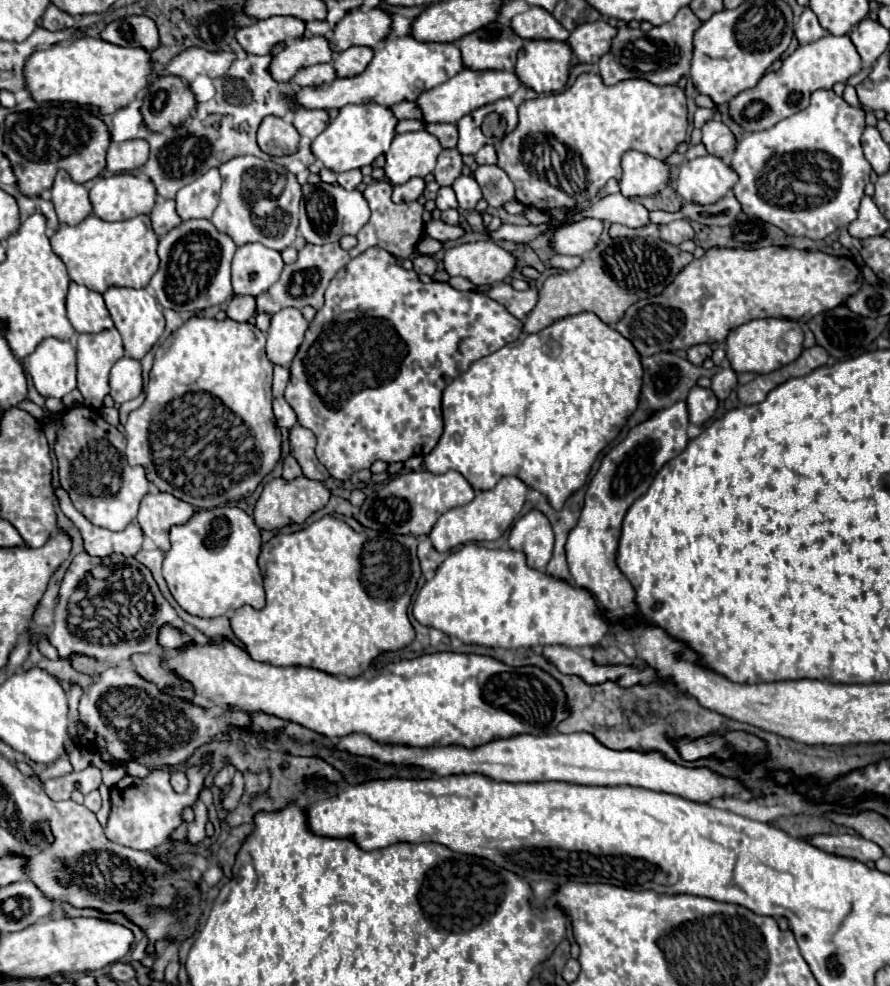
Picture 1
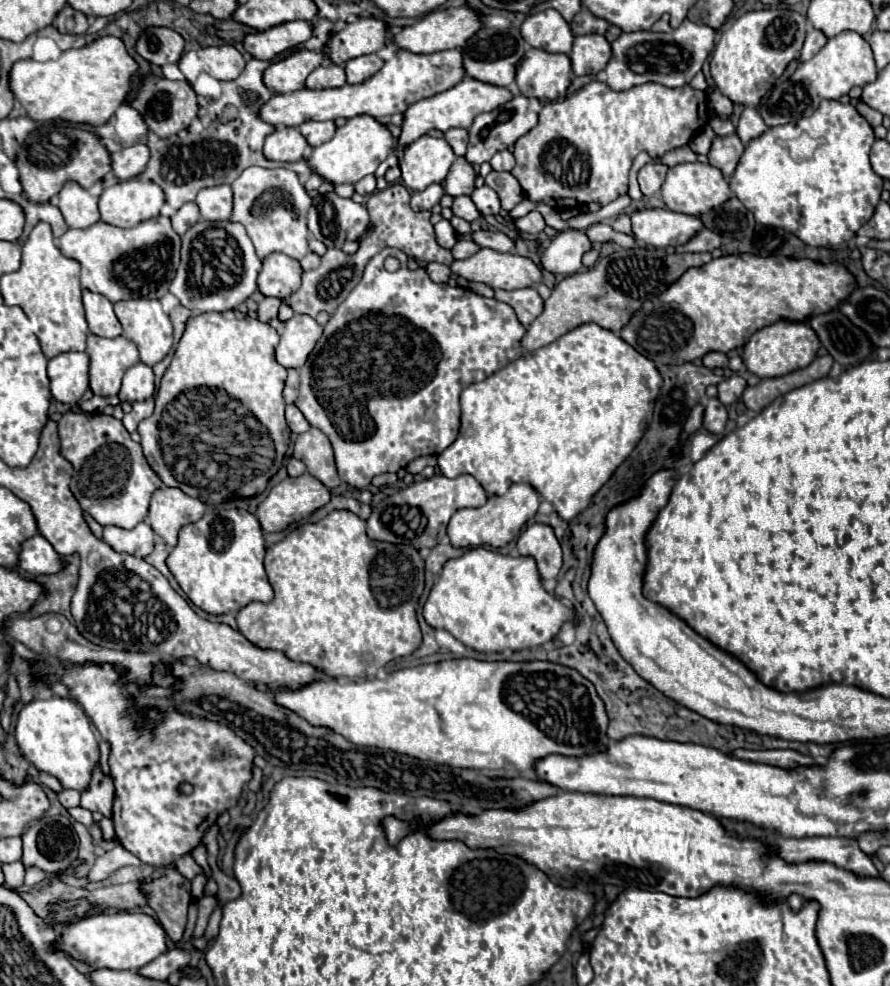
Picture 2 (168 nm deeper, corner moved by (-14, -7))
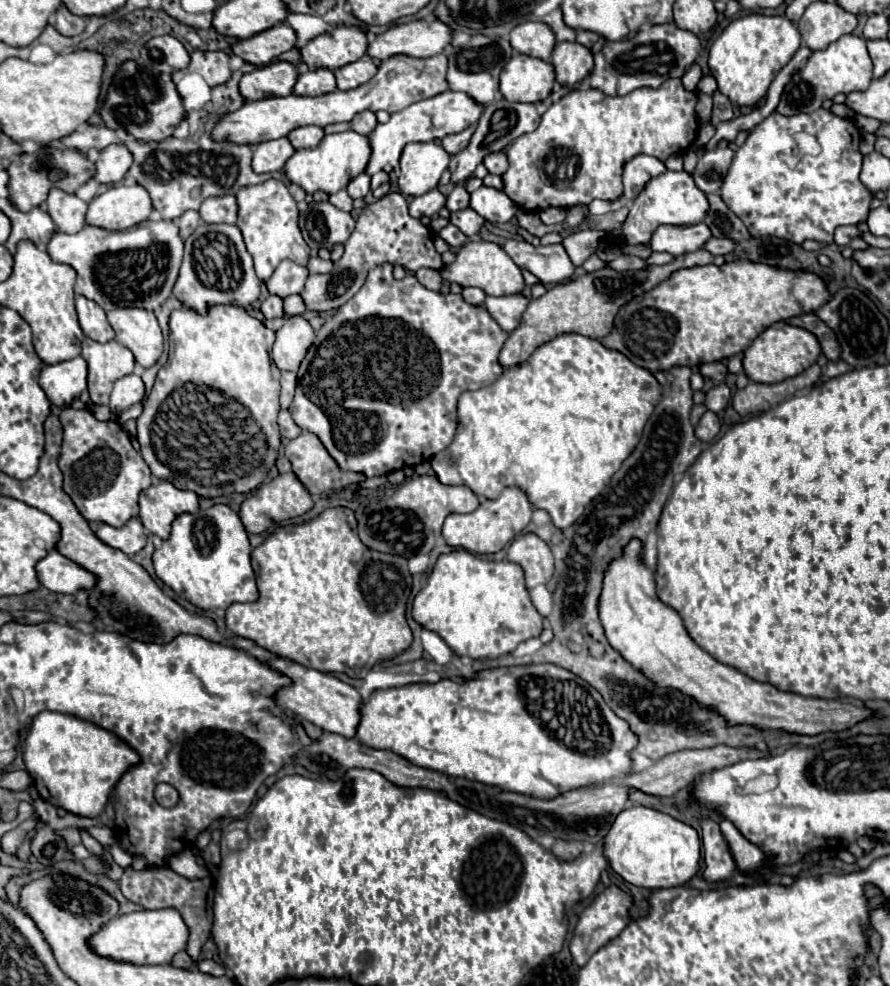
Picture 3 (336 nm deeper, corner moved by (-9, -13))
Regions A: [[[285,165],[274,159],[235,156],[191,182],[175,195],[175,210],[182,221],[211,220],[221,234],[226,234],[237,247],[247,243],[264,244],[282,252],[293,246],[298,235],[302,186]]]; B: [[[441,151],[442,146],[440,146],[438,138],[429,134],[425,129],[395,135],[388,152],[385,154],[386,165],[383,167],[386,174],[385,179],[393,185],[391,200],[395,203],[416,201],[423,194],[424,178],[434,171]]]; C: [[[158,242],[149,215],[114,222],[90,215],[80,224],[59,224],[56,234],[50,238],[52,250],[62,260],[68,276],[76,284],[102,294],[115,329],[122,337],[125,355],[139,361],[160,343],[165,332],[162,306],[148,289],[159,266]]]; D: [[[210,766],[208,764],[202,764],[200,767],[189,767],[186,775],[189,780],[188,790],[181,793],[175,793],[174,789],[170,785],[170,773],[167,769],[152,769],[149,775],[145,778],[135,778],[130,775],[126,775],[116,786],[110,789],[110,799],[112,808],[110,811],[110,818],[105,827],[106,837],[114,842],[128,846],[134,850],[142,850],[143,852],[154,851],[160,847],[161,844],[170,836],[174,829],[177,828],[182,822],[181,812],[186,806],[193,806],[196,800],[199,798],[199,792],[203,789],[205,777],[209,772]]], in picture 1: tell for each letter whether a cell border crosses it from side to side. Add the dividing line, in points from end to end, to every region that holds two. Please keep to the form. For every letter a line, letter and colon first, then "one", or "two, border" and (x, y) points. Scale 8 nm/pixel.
A: two, border (219, 167), (220, 190), (211, 219)
B: two, border (423, 179), (415, 176), (410, 177), (403, 183), (393, 185)
C: two, border (147, 288), (112, 285), (102, 294)
D: one

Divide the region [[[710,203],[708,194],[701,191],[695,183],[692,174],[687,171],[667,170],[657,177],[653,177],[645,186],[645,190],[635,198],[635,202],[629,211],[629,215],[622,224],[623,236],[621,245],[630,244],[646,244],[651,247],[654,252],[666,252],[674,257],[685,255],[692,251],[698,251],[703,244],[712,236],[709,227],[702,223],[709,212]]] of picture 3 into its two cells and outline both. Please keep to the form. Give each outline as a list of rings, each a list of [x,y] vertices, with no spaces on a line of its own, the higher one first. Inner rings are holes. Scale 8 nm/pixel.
[[[667,170],[665,173],[653,177],[653,179],[651,179],[651,181],[649,181],[645,186],[645,190],[641,191],[641,194],[635,198],[635,202],[629,211],[629,215],[621,227],[624,236],[621,245],[649,245],[651,237],[659,225],[695,225],[696,223],[701,223],[705,220],[709,208],[710,203],[708,200],[708,194],[697,187],[697,183],[695,183],[692,174],[689,174],[687,171]]]
[[[705,223],[695,225],[659,225],[655,229],[649,246],[654,252],[666,252],[674,257],[698,251],[712,236]]]

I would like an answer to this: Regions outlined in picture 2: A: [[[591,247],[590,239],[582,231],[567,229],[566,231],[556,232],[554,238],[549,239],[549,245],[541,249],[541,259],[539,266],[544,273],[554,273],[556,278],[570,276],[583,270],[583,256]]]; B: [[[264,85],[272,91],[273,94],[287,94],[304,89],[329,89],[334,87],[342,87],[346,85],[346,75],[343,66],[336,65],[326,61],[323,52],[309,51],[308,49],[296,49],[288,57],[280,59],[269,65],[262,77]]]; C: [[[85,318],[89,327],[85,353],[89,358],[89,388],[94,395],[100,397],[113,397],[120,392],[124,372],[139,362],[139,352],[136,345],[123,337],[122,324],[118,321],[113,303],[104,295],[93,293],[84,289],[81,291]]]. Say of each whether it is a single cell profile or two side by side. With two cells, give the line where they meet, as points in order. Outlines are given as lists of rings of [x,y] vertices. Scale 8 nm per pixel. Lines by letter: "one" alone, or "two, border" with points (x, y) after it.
A: one
B: two, border (325, 61), (305, 79), (305, 85)
C: two, border (90, 333), (106, 337), (122, 336)

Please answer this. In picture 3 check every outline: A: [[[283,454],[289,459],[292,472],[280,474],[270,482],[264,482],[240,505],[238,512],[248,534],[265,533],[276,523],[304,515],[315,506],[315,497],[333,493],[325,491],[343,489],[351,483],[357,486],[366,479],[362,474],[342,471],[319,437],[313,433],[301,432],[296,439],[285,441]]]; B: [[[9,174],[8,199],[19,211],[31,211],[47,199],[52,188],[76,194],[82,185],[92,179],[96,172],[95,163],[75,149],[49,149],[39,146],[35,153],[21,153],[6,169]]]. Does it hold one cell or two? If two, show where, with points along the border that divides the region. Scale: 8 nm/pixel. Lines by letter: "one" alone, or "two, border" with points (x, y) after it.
A: two, border (292, 471), (302, 484), (314, 497)
B: one

